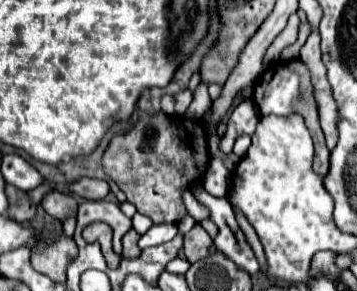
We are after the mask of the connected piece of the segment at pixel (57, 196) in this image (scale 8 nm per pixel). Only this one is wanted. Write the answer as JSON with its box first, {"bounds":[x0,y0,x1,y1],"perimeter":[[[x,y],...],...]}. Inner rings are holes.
{"bounds":[41,190,77,220],"perimeter":[[[51,190],[43,200],[41,206],[47,214],[51,214],[57,220],[63,220],[69,214],[77,214],[77,200],[71,194],[63,194],[59,190]]]}

